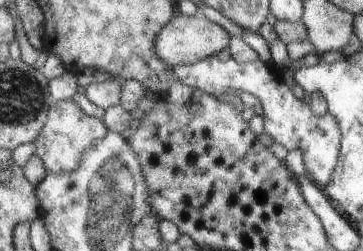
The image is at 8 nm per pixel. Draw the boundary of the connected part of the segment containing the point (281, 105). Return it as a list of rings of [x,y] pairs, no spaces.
[[[210,56],[197,64],[177,66],[174,70],[178,82],[204,90],[215,97],[225,97],[229,92],[253,94],[262,103],[264,133],[281,144],[287,152],[296,148],[301,150],[308,177],[321,188],[329,184],[340,158],[342,133],[339,123],[327,111],[325,115],[315,116],[309,104],[303,99],[295,99],[289,87],[283,83],[281,73],[272,65],[260,60],[255,63],[240,63],[232,58],[219,61],[216,56]]]

